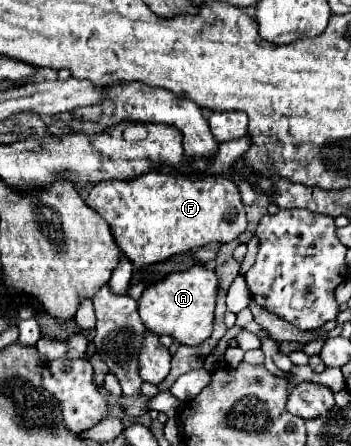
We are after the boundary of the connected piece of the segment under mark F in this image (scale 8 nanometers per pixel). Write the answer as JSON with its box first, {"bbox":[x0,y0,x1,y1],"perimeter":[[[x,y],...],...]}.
{"bbox":[85,172,247,266],"perimeter":[[[149,172],[137,176],[135,180],[99,182],[89,190],[85,202],[107,220],[117,246],[137,266],[163,262],[173,254],[189,252],[209,242],[221,242],[221,244],[231,242],[247,228],[245,206],[241,202],[237,186],[231,182],[229,176],[205,176],[201,180],[187,180],[187,178],[165,176],[159,172]]]}

